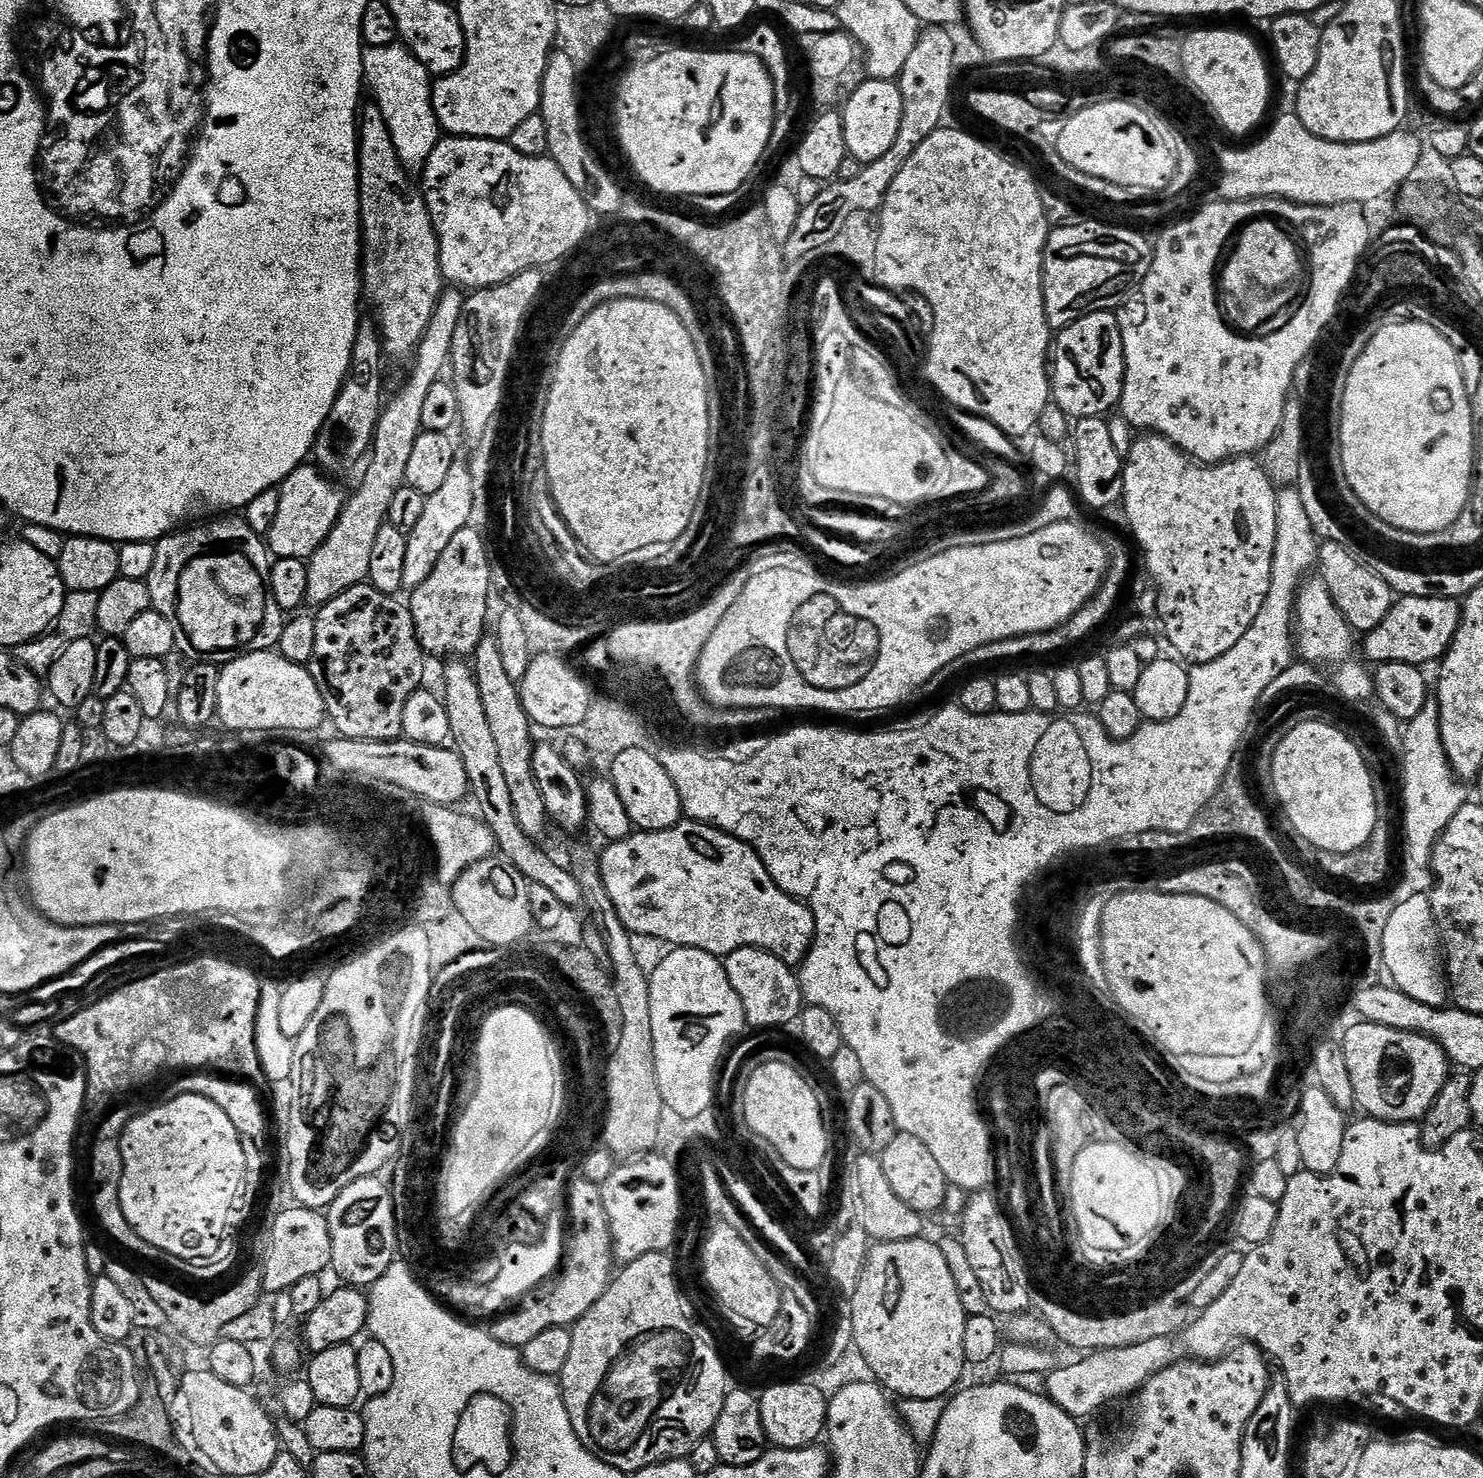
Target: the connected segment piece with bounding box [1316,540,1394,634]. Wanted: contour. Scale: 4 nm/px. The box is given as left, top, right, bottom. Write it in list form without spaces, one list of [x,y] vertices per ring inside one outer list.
[[[1329,540],[1323,541],[1316,563],[1319,579],[1324,581],[1326,590],[1330,590],[1330,598],[1334,598],[1334,606],[1342,610],[1342,618],[1346,618],[1353,633],[1363,634],[1374,630],[1374,626],[1378,626],[1382,618],[1390,614],[1394,603],[1392,588],[1386,586],[1386,582],[1382,582],[1382,578],[1374,574],[1374,570],[1360,565],[1358,558],[1353,558],[1350,550],[1346,550],[1346,546],[1338,546]]]

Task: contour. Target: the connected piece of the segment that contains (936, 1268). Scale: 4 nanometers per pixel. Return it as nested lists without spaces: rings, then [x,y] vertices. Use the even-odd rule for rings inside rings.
[[[924,1239],[873,1243],[868,1249],[857,1293],[850,1299],[855,1351],[860,1351],[861,1358],[876,1375],[873,1376],[875,1383],[901,1401],[947,1397],[957,1387],[955,1384],[966,1369],[962,1338],[966,1335],[969,1316],[962,1310],[954,1277],[950,1275],[950,1266],[946,1266],[946,1258],[942,1258],[939,1243],[931,1244]]]

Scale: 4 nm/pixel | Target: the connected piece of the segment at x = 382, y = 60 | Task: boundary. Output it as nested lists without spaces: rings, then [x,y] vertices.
[[[397,42],[390,46],[365,47],[364,79],[366,88],[372,91],[371,99],[382,110],[390,138],[394,138],[394,150],[409,170],[423,169],[434,146],[442,139],[442,129],[432,105],[432,73],[414,58],[409,48]]]

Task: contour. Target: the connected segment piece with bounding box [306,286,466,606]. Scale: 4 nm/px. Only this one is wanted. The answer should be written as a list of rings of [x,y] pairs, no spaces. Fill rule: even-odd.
[[[455,286],[445,287],[440,295],[440,301],[430,318],[430,326],[426,326],[426,334],[421,338],[411,361],[412,374],[405,382],[404,389],[393,400],[391,397],[380,413],[376,439],[372,441],[368,469],[360,480],[360,489],[353,496],[351,493],[334,530],[330,530],[326,542],[322,542],[322,546],[318,546],[316,553],[307,561],[306,594],[309,605],[329,604],[338,598],[338,594],[368,580],[374,538],[378,538],[378,530],[389,519],[388,511],[396,500],[396,491],[405,487],[406,465],[410,462],[410,453],[414,451],[414,442],[422,431],[422,405],[430,386],[434,386],[434,382],[438,382],[449,367],[454,330],[458,330],[465,299],[465,293]]]

